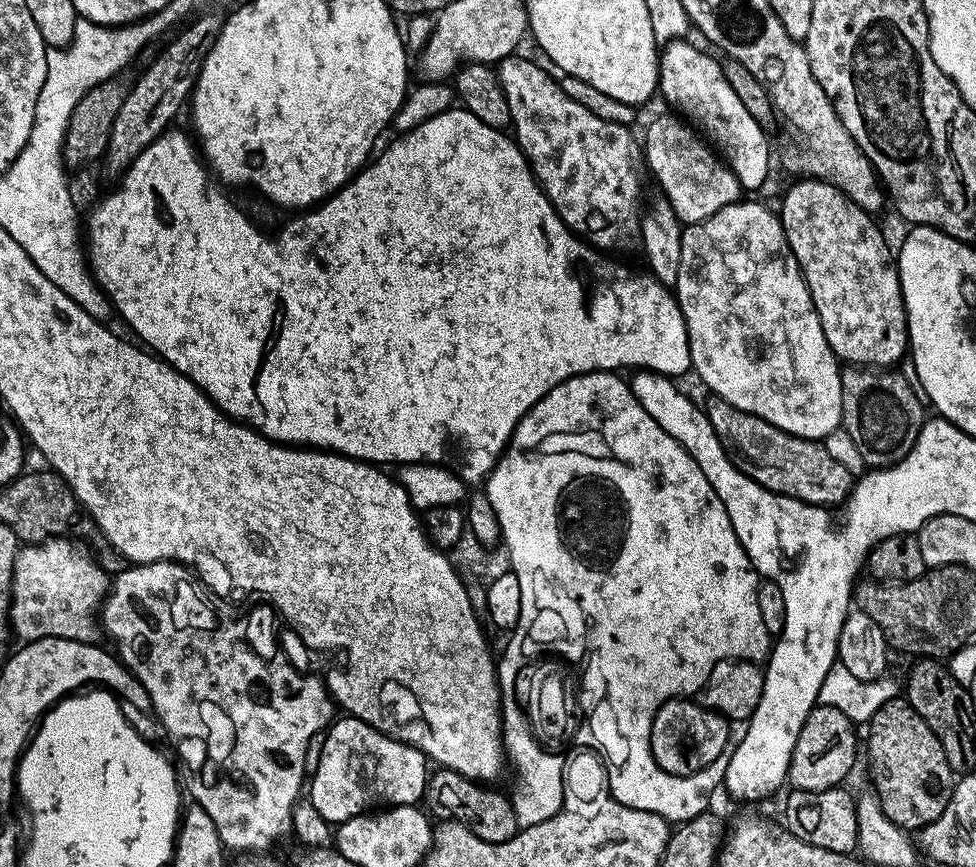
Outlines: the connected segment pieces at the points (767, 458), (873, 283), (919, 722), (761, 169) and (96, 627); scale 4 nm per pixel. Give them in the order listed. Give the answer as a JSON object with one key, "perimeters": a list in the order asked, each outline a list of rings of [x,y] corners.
{"perimeters":[[[[709,395],[707,399],[702,407],[710,426],[714,426],[725,449],[740,459],[739,468],[763,488],[780,496],[821,506],[840,506],[848,499],[854,477],[835,458],[830,458],[821,441],[807,440],[786,430],[778,430],[778,426],[730,406],[730,402],[720,396]]],[[[800,178],[797,181],[797,184],[789,186],[788,193],[784,196],[784,201],[781,202],[780,208],[778,207],[778,215],[786,238],[790,242],[790,250],[794,254],[794,258],[799,262],[804,281],[810,290],[810,298],[814,302],[814,310],[818,310],[818,318],[822,322],[822,334],[826,334],[826,342],[830,346],[830,350],[836,355],[837,361],[843,362],[848,366],[863,366],[868,370],[888,370],[893,366],[899,365],[896,363],[903,356],[905,359],[906,353],[909,351],[908,315],[904,309],[904,299],[900,289],[900,273],[894,267],[893,249],[892,252],[888,249],[888,244],[884,241],[883,234],[872,225],[873,217],[869,213],[863,212],[841,188],[835,188],[833,184],[828,184],[824,180],[815,178]]],[[[897,698],[879,708],[866,725],[868,731],[868,768],[872,771],[871,787],[882,802],[882,810],[890,822],[905,830],[919,830],[934,822],[946,810],[952,797],[954,773],[947,764],[942,743],[930,726],[911,708],[907,700]]],[[[681,38],[663,45],[659,53],[659,95],[664,95],[666,103],[673,104],[677,113],[687,117],[711,141],[715,151],[738,178],[741,189],[745,193],[756,194],[752,192],[758,191],[767,182],[768,167],[772,164],[772,156],[768,153],[768,136],[764,133],[767,132],[765,125],[759,124],[754,114],[742,106],[738,94],[734,94],[730,82],[726,82],[723,63],[719,59],[716,61],[711,51],[708,53],[695,48],[689,40]]],[[[53,538],[41,544],[24,544],[16,553],[12,571],[12,606],[10,623],[13,633],[21,641],[42,638],[64,638],[83,644],[95,644],[102,636],[102,624],[98,617],[102,612],[105,596],[110,587],[109,573],[102,570],[95,555],[87,547],[79,548],[72,538]]]]}

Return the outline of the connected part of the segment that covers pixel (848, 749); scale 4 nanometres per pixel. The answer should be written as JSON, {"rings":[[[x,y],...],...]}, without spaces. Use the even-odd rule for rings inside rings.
{"rings":[[[820,704],[812,709],[812,713],[806,718],[802,726],[802,734],[798,734],[798,742],[794,742],[794,754],[790,758],[787,783],[795,790],[830,790],[839,788],[845,783],[844,779],[852,772],[856,764],[856,732],[852,720],[829,704]]]}

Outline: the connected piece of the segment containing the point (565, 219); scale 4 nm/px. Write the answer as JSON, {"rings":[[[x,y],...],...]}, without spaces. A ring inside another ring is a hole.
{"rings":[[[513,54],[501,60],[498,65],[500,88],[506,94],[508,118],[511,127],[516,127],[514,139],[524,151],[536,181],[548,195],[562,222],[579,239],[597,250],[608,254],[628,252],[640,244],[640,168],[642,172],[642,148],[632,137],[631,127],[600,120],[598,114],[586,110],[582,102],[574,102],[544,68],[521,54]]]}

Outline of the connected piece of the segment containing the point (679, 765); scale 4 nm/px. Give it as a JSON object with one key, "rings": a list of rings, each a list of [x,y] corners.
{"rings":[[[695,699],[667,700],[656,711],[650,730],[650,750],[654,754],[654,762],[672,776],[694,776],[698,770],[708,768],[722,750],[730,747],[728,728],[730,721],[722,714],[702,707]]]}

